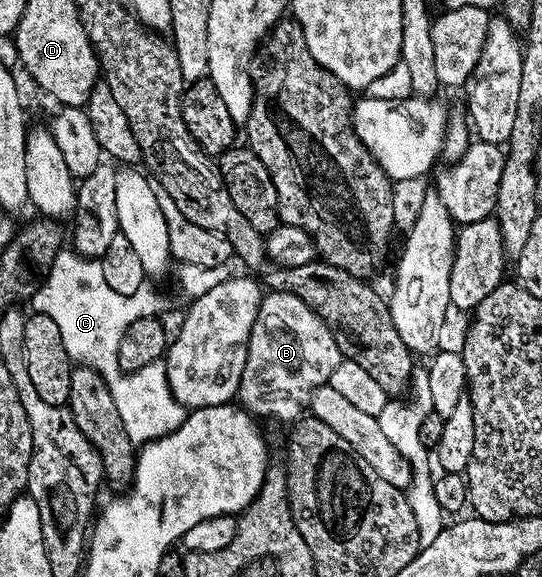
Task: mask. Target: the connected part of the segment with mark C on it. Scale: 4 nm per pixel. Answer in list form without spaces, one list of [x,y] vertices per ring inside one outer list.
[[[71,249],[57,253],[51,263],[47,278],[32,294],[29,303],[38,314],[53,317],[57,329],[61,329],[61,341],[65,341],[65,353],[76,364],[97,369],[107,378],[108,383],[117,381],[121,374],[119,369],[119,350],[121,337],[133,321],[146,315],[155,315],[159,303],[155,299],[139,299],[138,294],[122,295],[113,293],[101,273],[98,261],[88,259]]]

